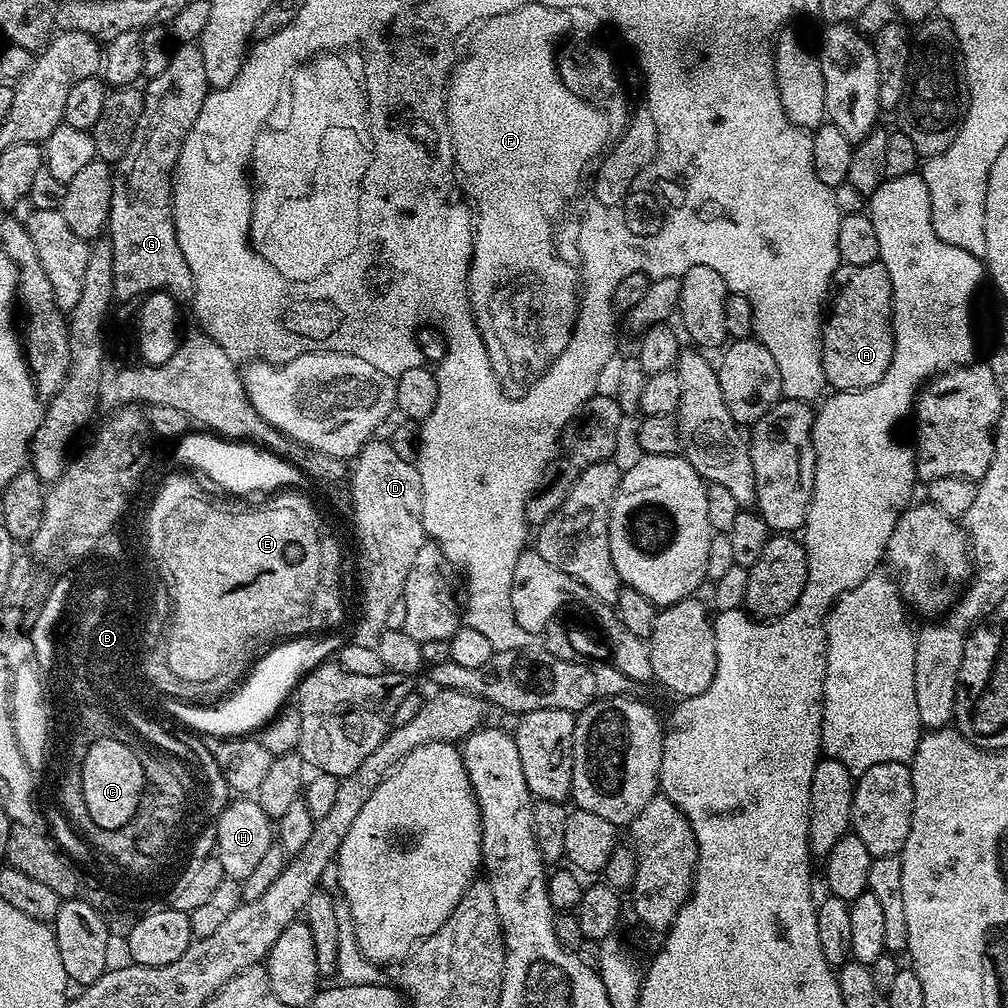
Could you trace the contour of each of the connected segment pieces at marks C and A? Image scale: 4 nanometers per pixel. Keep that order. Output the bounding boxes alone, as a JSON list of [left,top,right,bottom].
[[83,739,144,827],[820,260,894,392]]

